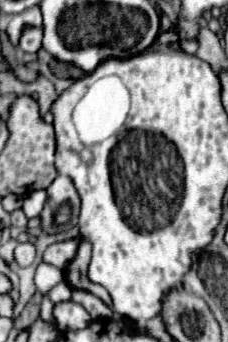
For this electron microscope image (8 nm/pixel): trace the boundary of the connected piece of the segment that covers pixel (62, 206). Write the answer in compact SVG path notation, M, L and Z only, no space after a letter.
M57 176L47 188L47 202L41 212L41 228L47 234L67 232L77 226L79 194L67 176Z

